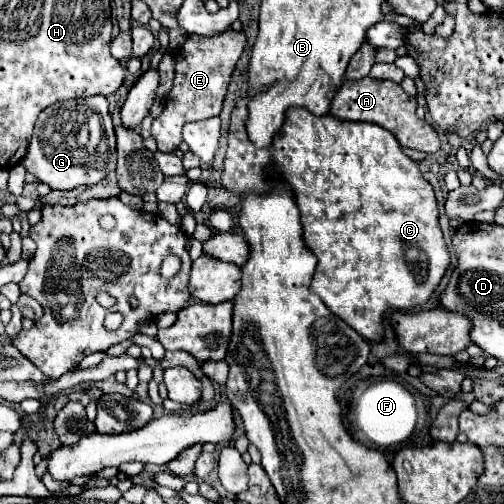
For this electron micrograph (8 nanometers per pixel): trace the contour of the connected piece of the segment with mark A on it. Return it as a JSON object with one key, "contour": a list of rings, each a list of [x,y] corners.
{"contour":[[[364,78],[364,80],[344,80],[340,90],[336,92],[336,98],[332,100],[330,114],[340,120],[354,120],[354,122],[372,122],[386,130],[390,130],[400,146],[414,148],[420,152],[436,152],[440,148],[440,138],[436,130],[422,118],[416,116],[416,98],[408,96],[404,88],[392,80],[376,80],[376,78]]]}

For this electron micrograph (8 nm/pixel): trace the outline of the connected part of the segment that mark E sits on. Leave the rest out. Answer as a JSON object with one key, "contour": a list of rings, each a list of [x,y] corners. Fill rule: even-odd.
{"contour":[[[232,28],[216,36],[190,34],[186,42],[174,52],[176,62],[174,88],[164,100],[162,114],[152,122],[152,136],[156,138],[156,132],[180,132],[186,122],[218,116],[222,110],[226,88],[230,84],[232,70],[236,68],[236,62],[242,56],[244,46],[246,46],[244,32],[236,32]]]}

